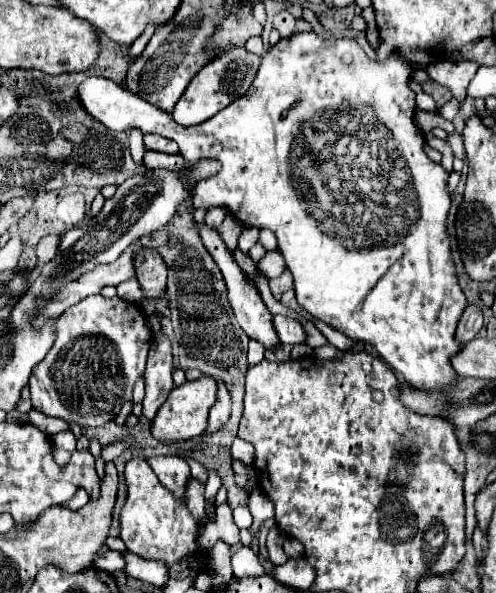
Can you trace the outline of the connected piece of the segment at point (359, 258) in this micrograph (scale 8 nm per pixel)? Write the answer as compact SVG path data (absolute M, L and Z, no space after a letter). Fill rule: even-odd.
M302 32L294 34L290 40L280 40L274 48L270 48L268 56L262 58L260 70L250 86L250 90L234 100L226 110L220 110L214 118L198 124L184 128L174 122L172 114L158 110L158 106L150 106L144 98L140 98L134 92L126 92L124 86L106 80L102 76L90 76L78 86L80 102L82 106L96 118L100 120L106 128L110 130L128 130L128 128L140 128L144 134L160 134L164 138L170 138L178 144L180 154L186 158L188 164L198 164L200 160L218 160L222 164L220 172L206 178L198 180L192 196L194 208L212 208L212 206L222 206L226 208L238 222L244 226L254 226L254 228L270 228L276 238L278 238L278 248L286 260L286 268L294 276L294 288L296 288L296 298L300 306L310 312L314 318L326 322L328 326L334 326L342 334L346 334L352 340L362 340L370 344L378 356L392 368L396 374L408 382L410 386L422 386L422 390L442 390L442 386L454 386L458 380L456 370L450 366L450 358L458 354L458 348L462 344L456 340L456 326L458 320L466 308L466 296L458 284L458 274L452 262L452 250L450 250L450 236L448 236L448 212L452 206L452 196L448 192L448 172L432 162L426 152L424 152L424 132L418 128L414 120L416 104L414 104L414 92L408 86L412 70L409 64L398 53L393 52L385 62L370 60L364 50L354 42L354 40L324 40L314 32Z

